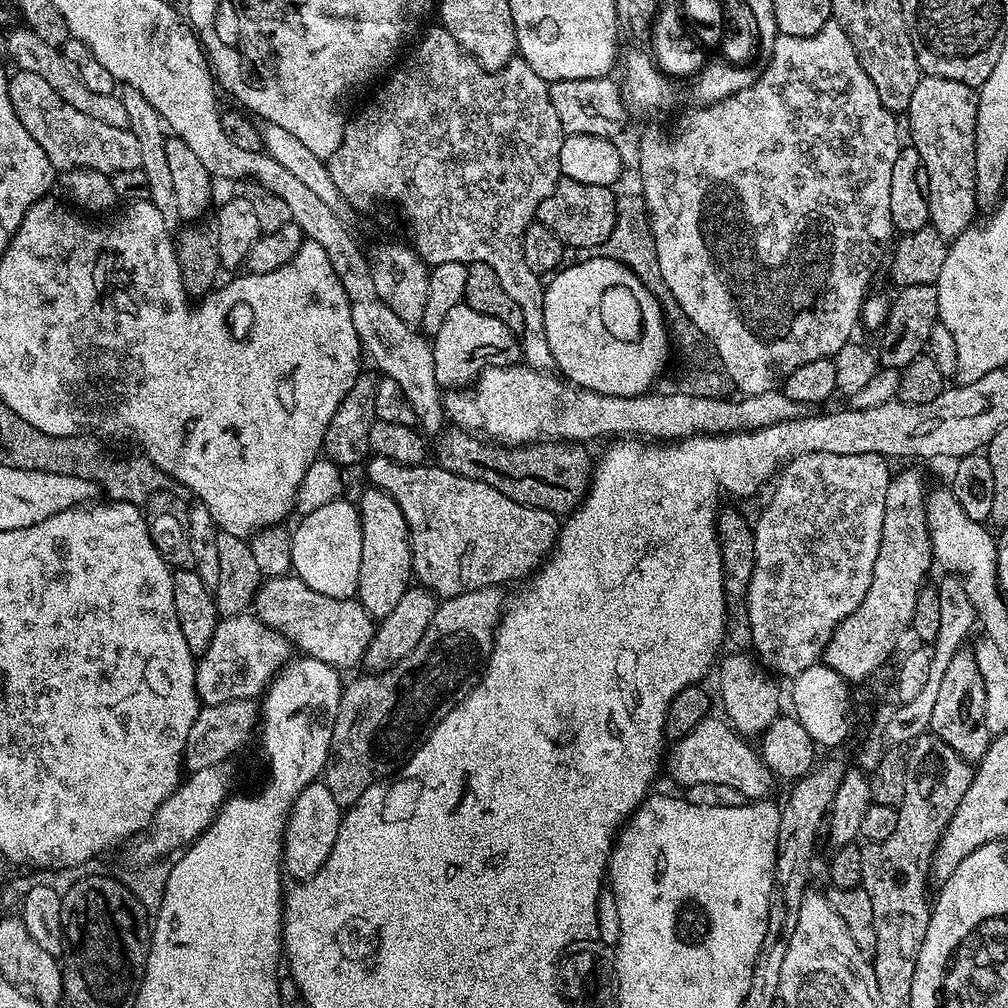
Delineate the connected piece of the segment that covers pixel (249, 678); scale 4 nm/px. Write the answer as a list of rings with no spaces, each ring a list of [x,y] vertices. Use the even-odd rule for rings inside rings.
[[[254,614],[221,619],[210,646],[196,660],[196,694],[201,705],[259,697],[289,663],[291,652],[294,648],[288,639],[278,630],[266,626]]]

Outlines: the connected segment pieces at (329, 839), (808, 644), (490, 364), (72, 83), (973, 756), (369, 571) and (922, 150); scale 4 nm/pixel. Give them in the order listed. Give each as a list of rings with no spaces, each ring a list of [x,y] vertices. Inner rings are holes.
[[[322,782],[308,784],[298,794],[291,812],[286,817],[284,826],[284,859],[282,868],[293,876],[293,881],[308,880],[330,858],[330,850],[334,846],[334,838],[338,838],[342,805],[336,801],[334,794]]]
[[[811,452],[783,465],[778,476],[780,485],[772,492],[772,504],[766,505],[764,513],[754,520],[756,565],[746,601],[752,648],[765,669],[793,678],[817,663],[823,657],[833,630],[847,616],[854,614],[862,598],[866,598],[874,574],[874,562],[878,562],[878,546],[882,542],[886,486],[890,479],[888,464],[889,461],[878,454]],[[787,508],[788,517],[780,524],[784,537],[780,540],[780,548],[776,548],[776,512],[784,512]]]
[[[466,303],[454,306],[444,316],[431,346],[434,354],[434,374],[444,390],[471,385],[487,368],[507,368],[515,365],[522,356],[517,333],[511,332],[498,319],[478,313]]]
[[[16,27],[11,29],[13,32],[8,36],[8,56],[16,63],[15,67],[19,71],[40,75],[46,82],[50,82],[50,86],[54,86],[54,94],[58,94],[62,102],[74,106],[74,110],[80,111],[81,114],[95,118],[98,122],[106,122],[106,126],[128,128],[126,106],[122,106],[119,95],[97,94],[96,91],[90,90],[90,86],[86,86],[86,82],[82,82],[82,78],[78,78],[73,72],[61,49],[50,46],[50,42],[42,42],[42,38],[38,38],[38,34],[28,28]]]
[[[961,650],[950,658],[950,667],[942,674],[942,683],[938,689],[938,702],[934,705],[934,715],[930,717],[931,735],[950,745],[962,759],[978,762],[986,754],[990,733],[986,722],[986,686],[982,674],[978,674],[976,653]]]
[[[365,487],[358,499],[362,526],[362,566],[358,566],[356,596],[373,618],[383,618],[398,606],[402,594],[413,583],[412,544],[408,541],[408,523],[394,498],[380,488]]]
[[[921,75],[910,98],[906,113],[912,131],[911,147],[918,150],[926,177],[928,219],[931,227],[951,242],[973,227],[978,209],[976,199],[976,123],[978,122],[977,89],[950,78]]]

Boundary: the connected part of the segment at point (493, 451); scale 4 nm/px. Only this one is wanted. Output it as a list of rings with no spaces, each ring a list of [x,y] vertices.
[[[445,431],[439,437],[439,467],[459,476],[486,482],[494,486],[494,490],[502,490],[506,498],[514,498],[514,502],[522,502],[531,508],[550,510],[557,514],[571,514],[584,503],[588,485],[592,483],[594,460],[593,457],[588,457],[588,452],[584,449],[587,447],[583,443],[541,442],[509,448],[481,442],[471,432],[451,431]]]

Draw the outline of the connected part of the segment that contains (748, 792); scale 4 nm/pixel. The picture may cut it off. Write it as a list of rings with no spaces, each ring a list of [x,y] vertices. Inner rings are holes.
[[[709,718],[698,722],[686,738],[675,741],[666,756],[666,772],[680,783],[680,786],[698,782],[718,782],[722,786],[734,786],[745,801],[763,800],[774,783],[772,771],[764,764],[759,751],[752,748],[747,739],[732,727],[727,719]]]

